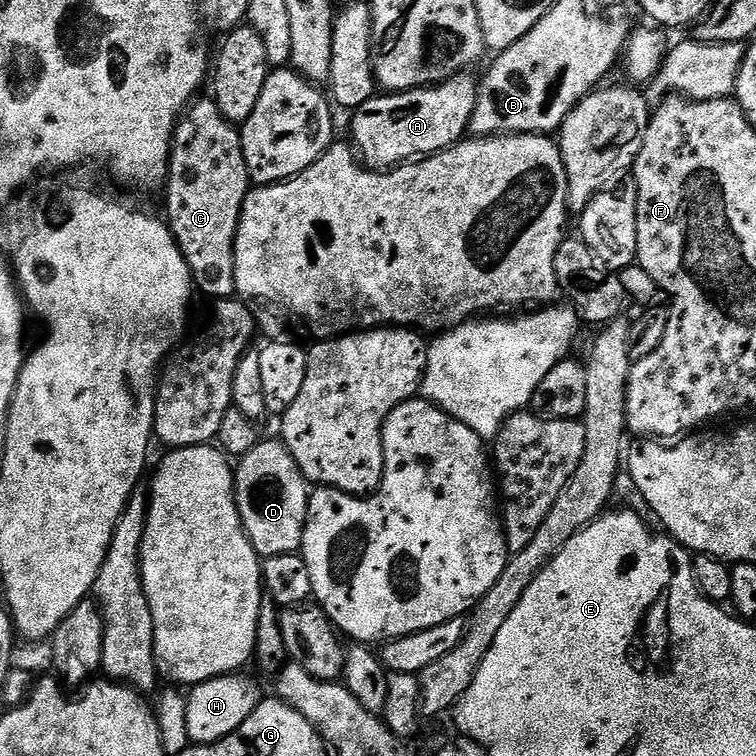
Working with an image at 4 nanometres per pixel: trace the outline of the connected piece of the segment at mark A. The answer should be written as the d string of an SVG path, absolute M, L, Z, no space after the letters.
M461 74L450 77L442 84L433 84L430 88L374 94L351 113L351 143L359 159L373 170L391 170L413 158L443 152L445 148L460 143L465 139L468 123L474 114L477 87L477 77Z

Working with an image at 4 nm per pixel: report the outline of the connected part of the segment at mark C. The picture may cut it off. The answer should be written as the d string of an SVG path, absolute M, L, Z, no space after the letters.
M196 98L185 108L172 135L172 151L168 153L168 229L174 234L182 254L192 271L192 282L213 301L227 300L237 295L236 275L234 274L234 250L236 235L240 225L240 215L250 191L248 167L242 154L240 128L218 110L215 100Z

